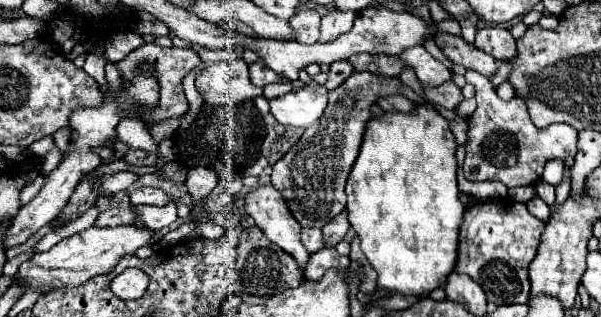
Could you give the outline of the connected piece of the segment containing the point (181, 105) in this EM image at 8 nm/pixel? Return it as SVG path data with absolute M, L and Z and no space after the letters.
M145 43L145 45L141 45L141 47L137 47L135 51L131 51L125 59L117 61L115 65L117 65L117 69L119 69L119 73L121 73L123 81L125 81L125 85L129 85L131 79L135 79L137 75L143 73L143 65L145 65L145 63L153 67L151 75L153 75L153 77L157 79L157 83L159 83L159 93L161 93L161 97L159 97L159 103L157 103L155 107L139 107L139 109L137 109L137 111L139 111L139 117L143 119L143 123L149 125L149 127L153 127L153 125L157 125L157 123L161 123L161 121L165 121L165 119L185 115L187 109L189 109L189 103L187 103L187 99L185 99L181 81L183 81L183 77L185 77L193 67L197 67L197 65L201 63L199 55L197 55L193 49L177 49L177 47L163 49L163 47L155 45L155 43Z

